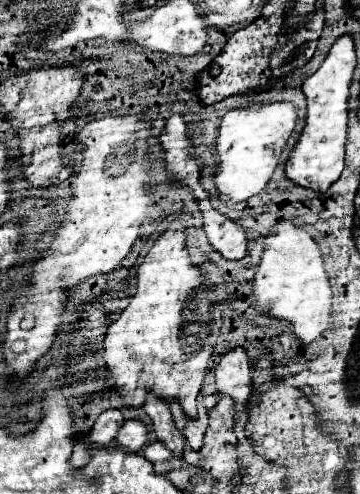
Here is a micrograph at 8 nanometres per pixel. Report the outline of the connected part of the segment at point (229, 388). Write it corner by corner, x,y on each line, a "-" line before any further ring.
234,347
220,357
216,365
218,393
230,395
238,407
248,405
252,397
252,363
244,347

